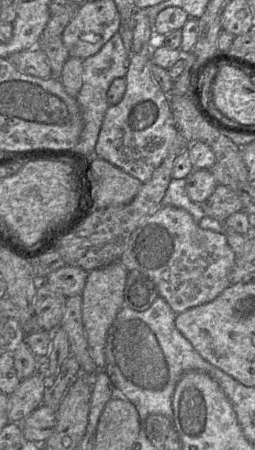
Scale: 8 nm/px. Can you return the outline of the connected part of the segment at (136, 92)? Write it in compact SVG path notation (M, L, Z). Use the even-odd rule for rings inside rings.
M148 43L139 53L130 54L125 75L126 90L117 104L105 112L95 155L137 178L141 183L152 176L172 145L178 130L170 108L169 96L155 83L151 74L152 47Z

